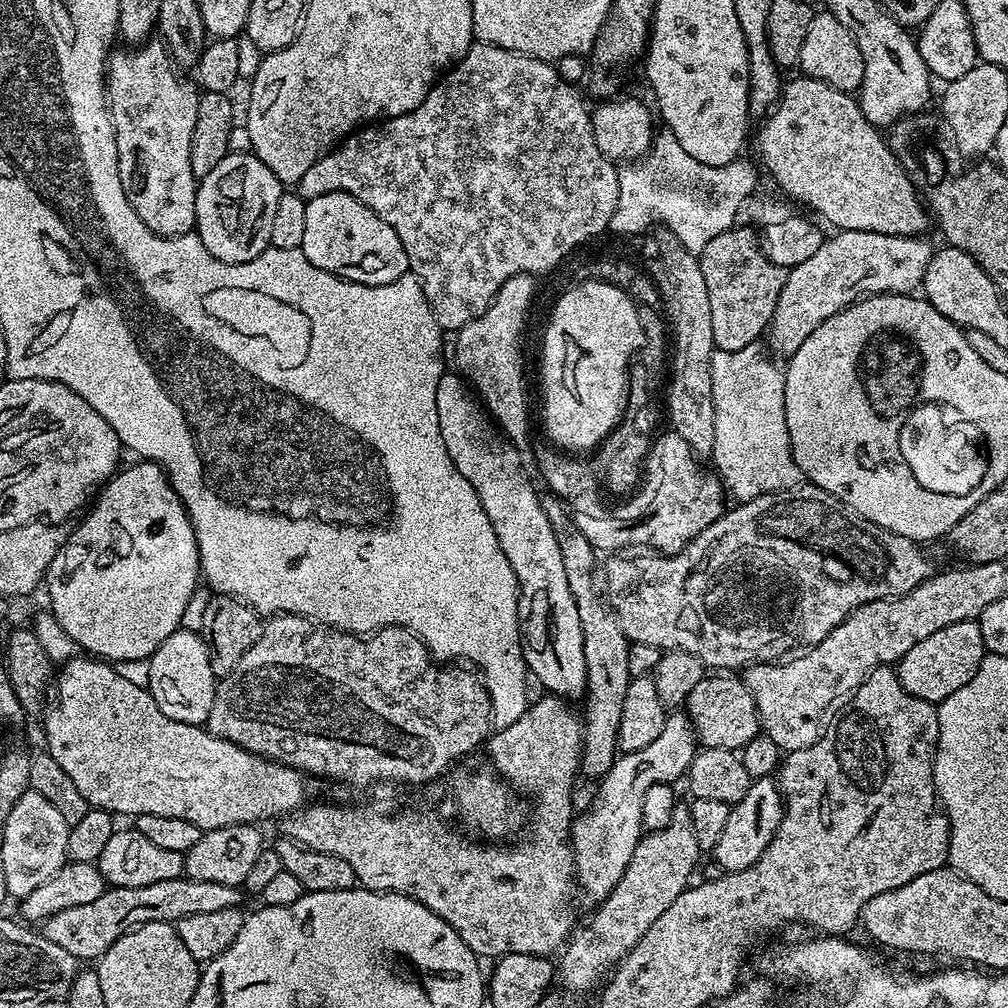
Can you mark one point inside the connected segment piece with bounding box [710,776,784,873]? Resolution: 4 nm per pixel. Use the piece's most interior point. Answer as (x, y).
(751, 824)

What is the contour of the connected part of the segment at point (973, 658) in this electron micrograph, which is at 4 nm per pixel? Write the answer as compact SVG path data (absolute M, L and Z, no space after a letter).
M979 619L963 620L954 622L954 626L937 630L935 634L930 634L930 638L922 638L918 646L906 650L904 657L895 665L894 671L902 686L907 692L914 694L914 698L922 698L938 706L946 698L950 698L954 690L966 686L966 682L974 678L985 654Z

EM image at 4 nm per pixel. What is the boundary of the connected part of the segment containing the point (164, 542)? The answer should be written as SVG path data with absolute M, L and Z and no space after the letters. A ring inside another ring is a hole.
M140 460L135 463L130 465L129 468L121 467L99 489L99 492L101 492L100 497L98 497L99 492L95 497L95 500L97 499L96 505L94 505L94 500L91 507L87 509L87 512L89 511L88 517L73 532L69 531L67 533L64 547L60 549L60 553L54 558L54 562L50 562L46 577L48 600L52 603L50 611L55 616L58 626L62 626L62 630L66 630L66 634L70 634L70 638L76 644L77 649L83 650L85 653L105 662L119 662L121 660L147 661L148 657L154 654L154 650L158 650L158 646L162 646L162 642L166 642L166 638L170 638L170 634L174 634L177 628L181 627L186 602L190 600L191 594L202 580L198 542L183 502L178 498L176 491L172 489L172 485L168 483L168 476L159 464L154 464L151 460Z

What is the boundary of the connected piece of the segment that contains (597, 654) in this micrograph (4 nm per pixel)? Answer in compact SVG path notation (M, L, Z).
M547 494L541 495L540 501L542 510L546 510L546 518L550 518L550 526L554 526L554 538L558 538L558 551L562 554L566 582L570 582L570 590L578 606L578 618L582 622L582 642L588 671L588 705L585 706L584 712L582 711L584 741L580 751L580 776L589 776L596 782L612 769L618 755L618 726L622 722L622 704L626 702L626 690L633 678L628 657L630 641L624 637L619 616L610 607L609 601L600 597L600 592L596 589L598 564L596 568L597 553L592 543L586 538L586 534L582 534L582 530L578 530L567 507L564 509L554 497Z

